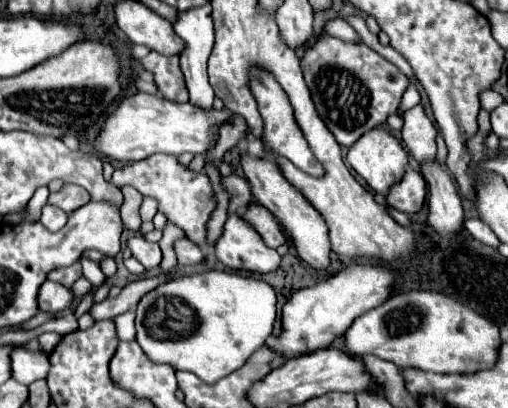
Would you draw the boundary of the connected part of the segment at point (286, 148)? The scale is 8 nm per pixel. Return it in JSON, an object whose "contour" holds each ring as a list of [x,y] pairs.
{"contour":[[[252,69],[252,93],[258,101],[262,119],[264,119],[264,145],[266,149],[270,149],[272,153],[278,153],[282,157],[288,157],[294,165],[298,165],[298,169],[310,173],[310,175],[322,175],[322,167],[316,161],[316,157],[310,153],[310,147],[306,145],[306,139],[302,137],[302,131],[298,129],[296,121],[294,121],[294,113],[290,109],[290,103],[286,101],[286,93],[282,93],[282,87],[274,81],[274,77],[270,77],[266,71],[262,69]]]}

